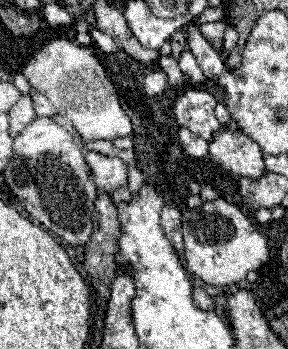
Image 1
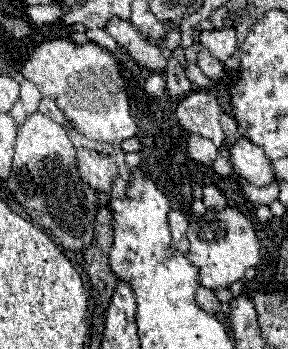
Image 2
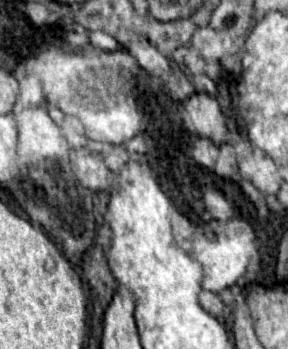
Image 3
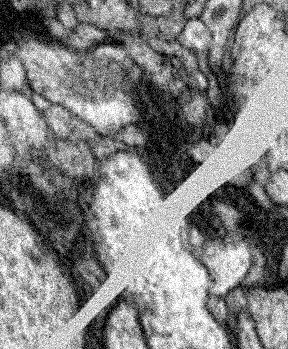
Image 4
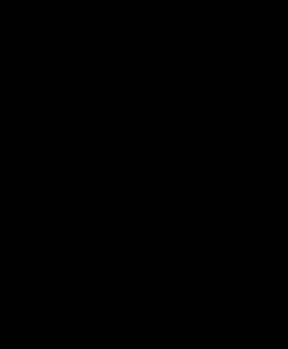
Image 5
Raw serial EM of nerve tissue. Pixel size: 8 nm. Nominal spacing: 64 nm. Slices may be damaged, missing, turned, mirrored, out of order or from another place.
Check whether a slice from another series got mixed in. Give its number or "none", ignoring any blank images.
none

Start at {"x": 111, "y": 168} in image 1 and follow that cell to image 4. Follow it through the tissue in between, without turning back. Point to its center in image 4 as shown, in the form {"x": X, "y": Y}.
{"x": 63, "y": 155}

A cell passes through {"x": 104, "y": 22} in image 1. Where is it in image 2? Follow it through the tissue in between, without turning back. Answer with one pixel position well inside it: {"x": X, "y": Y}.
{"x": 151, "y": 58}

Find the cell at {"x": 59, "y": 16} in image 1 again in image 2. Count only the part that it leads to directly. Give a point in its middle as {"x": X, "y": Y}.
{"x": 39, "y": 15}

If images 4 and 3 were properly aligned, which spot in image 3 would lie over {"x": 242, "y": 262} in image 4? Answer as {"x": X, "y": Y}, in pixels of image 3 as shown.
{"x": 237, "y": 258}

